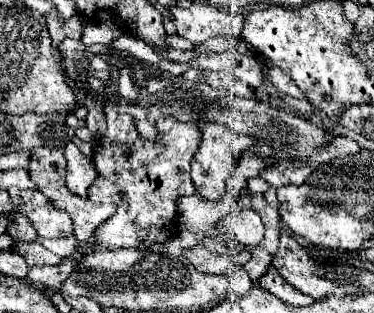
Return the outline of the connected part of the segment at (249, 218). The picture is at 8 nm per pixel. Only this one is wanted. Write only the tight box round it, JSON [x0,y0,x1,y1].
[227,209,263,247]

